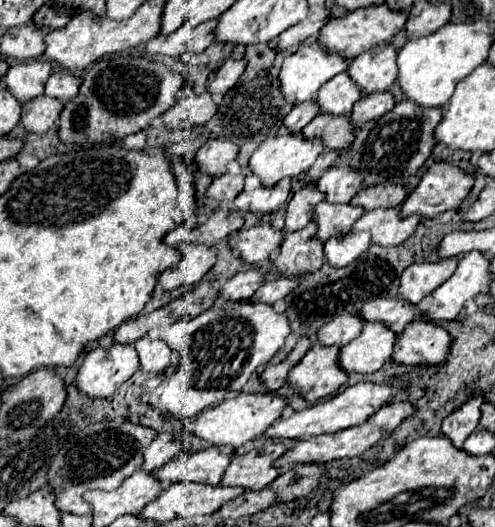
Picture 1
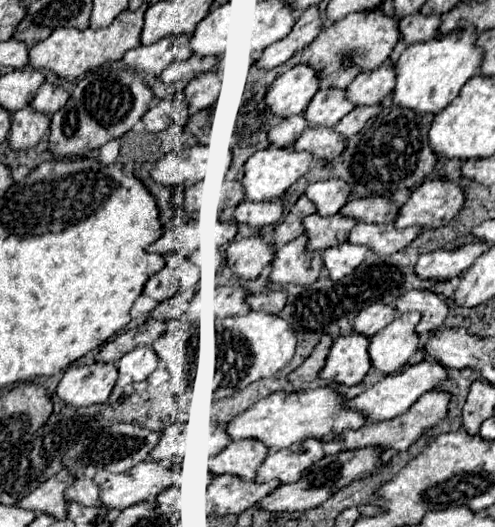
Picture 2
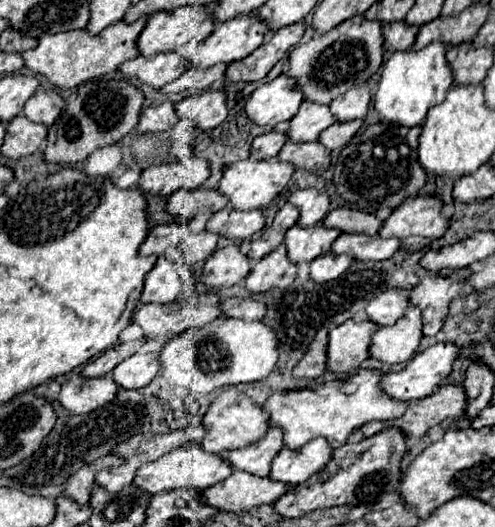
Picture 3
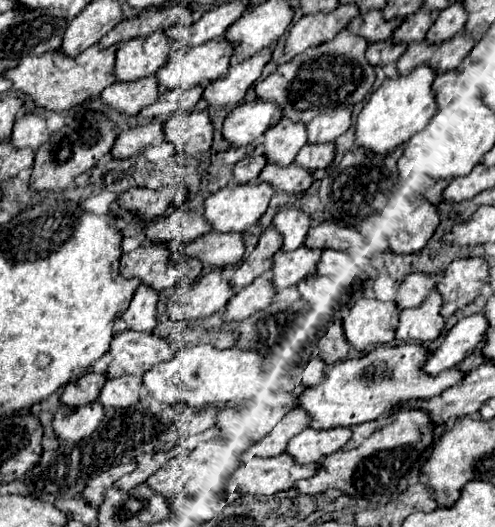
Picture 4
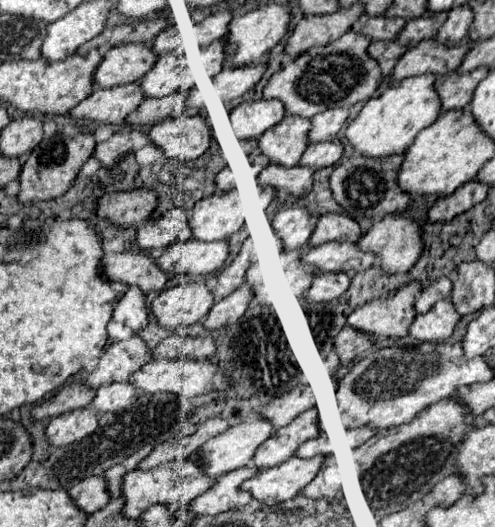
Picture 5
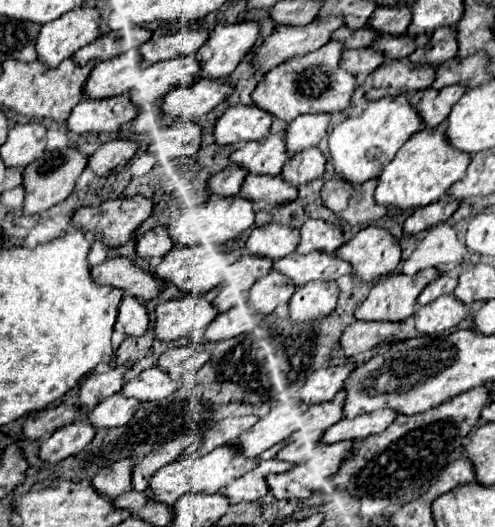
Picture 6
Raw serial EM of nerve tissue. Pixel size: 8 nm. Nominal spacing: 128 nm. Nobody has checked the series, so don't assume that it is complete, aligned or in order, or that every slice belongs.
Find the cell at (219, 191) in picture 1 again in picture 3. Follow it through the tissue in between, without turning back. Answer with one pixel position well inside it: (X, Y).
(188, 204)

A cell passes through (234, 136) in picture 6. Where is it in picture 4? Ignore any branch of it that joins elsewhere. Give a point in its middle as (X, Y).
(250, 121)

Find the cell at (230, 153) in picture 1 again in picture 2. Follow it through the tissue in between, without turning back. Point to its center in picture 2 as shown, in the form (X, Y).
(184, 169)

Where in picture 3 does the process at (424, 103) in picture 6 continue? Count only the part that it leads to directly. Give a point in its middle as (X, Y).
(468, 65)

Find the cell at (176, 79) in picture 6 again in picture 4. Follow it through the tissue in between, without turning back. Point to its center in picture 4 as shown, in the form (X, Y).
(212, 61)

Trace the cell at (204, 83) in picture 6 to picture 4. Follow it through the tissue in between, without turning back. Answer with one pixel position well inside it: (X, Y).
(232, 89)

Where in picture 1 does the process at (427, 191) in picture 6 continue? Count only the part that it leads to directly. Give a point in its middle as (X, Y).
(485, 110)

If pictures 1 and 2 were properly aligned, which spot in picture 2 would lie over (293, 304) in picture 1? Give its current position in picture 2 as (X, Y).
(303, 308)

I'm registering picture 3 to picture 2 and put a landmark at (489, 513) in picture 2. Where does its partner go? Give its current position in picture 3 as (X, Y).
(483, 509)

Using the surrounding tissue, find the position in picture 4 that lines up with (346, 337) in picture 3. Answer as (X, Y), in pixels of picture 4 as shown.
(352, 329)

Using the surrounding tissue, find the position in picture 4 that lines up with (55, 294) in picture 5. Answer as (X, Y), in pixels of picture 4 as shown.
(57, 300)

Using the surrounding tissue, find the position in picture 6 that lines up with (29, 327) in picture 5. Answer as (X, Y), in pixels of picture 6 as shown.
(40, 326)

